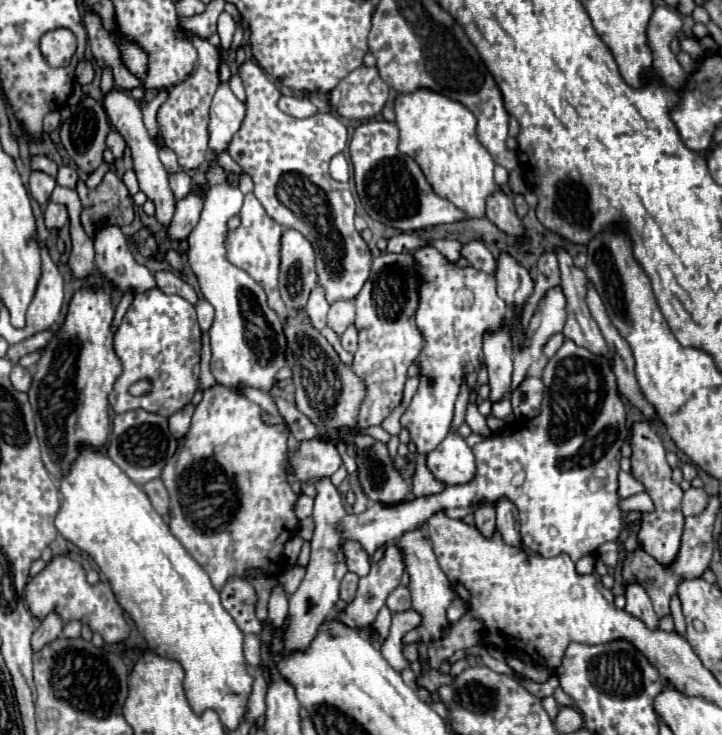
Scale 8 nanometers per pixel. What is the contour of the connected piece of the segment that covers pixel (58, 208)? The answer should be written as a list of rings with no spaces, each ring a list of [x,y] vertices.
[[[49,201],[47,209],[45,209],[45,225],[47,225],[47,229],[61,229],[67,223],[69,223],[67,207],[61,205],[61,203]]]

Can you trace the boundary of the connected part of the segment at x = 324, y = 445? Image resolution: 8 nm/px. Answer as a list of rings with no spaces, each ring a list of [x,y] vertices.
[[[315,437],[315,439],[309,439],[309,441],[303,441],[301,443],[301,449],[297,453],[289,453],[289,459],[287,459],[293,467],[295,467],[295,475],[293,477],[287,477],[289,483],[293,479],[297,481],[311,481],[315,483],[319,477],[331,477],[339,467],[341,467],[341,457],[337,453],[337,447],[333,441],[323,441],[321,437]]]

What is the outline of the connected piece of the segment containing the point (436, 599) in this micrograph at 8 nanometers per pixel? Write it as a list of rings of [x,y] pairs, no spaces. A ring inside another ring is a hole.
[[[423,527],[403,533],[395,543],[401,549],[405,571],[411,577],[409,589],[411,589],[411,597],[413,597],[413,609],[423,617],[419,629],[413,629],[413,631],[409,631],[407,635],[404,635],[403,644],[407,645],[413,643],[413,641],[425,641],[425,643],[435,641],[435,639],[439,639],[443,635],[443,627],[449,625],[449,621],[445,617],[445,611],[451,605],[451,599],[455,599],[455,591],[451,589],[451,585],[447,581],[447,575],[441,571],[441,567],[437,563],[437,557],[433,553],[431,541],[425,535]]]

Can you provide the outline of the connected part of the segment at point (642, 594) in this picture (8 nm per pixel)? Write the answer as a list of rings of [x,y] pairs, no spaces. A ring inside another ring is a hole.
[[[631,581],[627,583],[627,589],[625,589],[625,597],[627,597],[627,613],[647,621],[647,625],[651,625],[651,629],[657,627],[657,615],[653,611],[653,605],[651,605],[651,599],[647,595],[647,591],[643,589],[643,585],[639,581]]]

